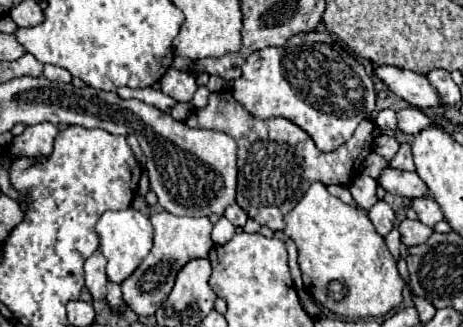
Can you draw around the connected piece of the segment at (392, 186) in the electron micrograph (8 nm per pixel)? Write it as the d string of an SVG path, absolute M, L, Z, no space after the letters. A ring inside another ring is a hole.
M389 166L381 172L381 176L377 178L377 184L381 188L385 188L385 192L389 192L389 194L405 196L411 200L421 198L421 196L429 196L427 186L417 176L417 172L399 172L399 170Z

